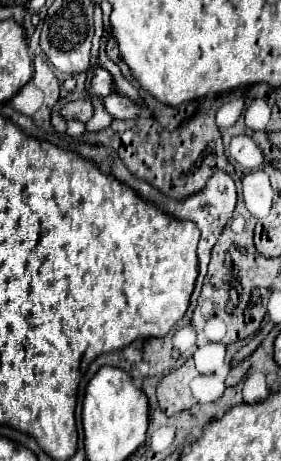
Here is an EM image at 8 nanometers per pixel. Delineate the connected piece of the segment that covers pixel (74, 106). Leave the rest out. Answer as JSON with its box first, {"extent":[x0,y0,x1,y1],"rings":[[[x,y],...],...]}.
{"extent":[60,100,94,122],"rings":[[[74,100],[74,102],[66,102],[60,110],[64,120],[80,120],[80,122],[88,122],[94,114],[94,108],[88,100]]]}

